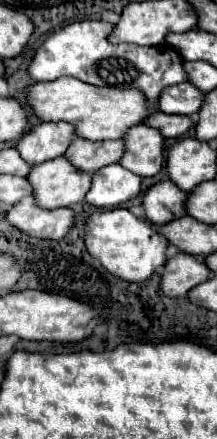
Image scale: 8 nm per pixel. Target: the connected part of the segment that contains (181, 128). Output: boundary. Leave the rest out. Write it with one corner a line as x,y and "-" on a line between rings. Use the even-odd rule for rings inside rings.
165,112
155,114
155,118
151,118
151,122
147,124
157,128
161,134
165,134
165,138
181,138
183,134
187,134
191,128
197,126
195,120
191,120
189,116
175,116

